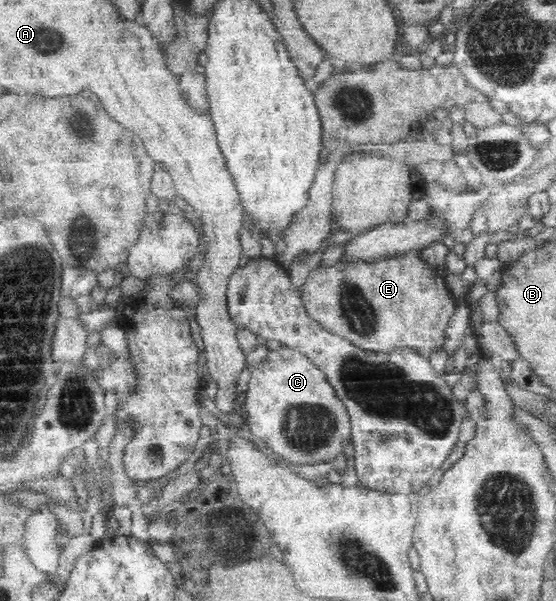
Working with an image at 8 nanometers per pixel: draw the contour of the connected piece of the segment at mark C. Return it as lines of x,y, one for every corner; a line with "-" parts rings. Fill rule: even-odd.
281,346
277,351
269,350
267,355
251,369
248,389
245,393
245,422
255,437
262,439
274,457
290,466
330,462
349,445
351,439
351,418
345,403
337,397
324,371
306,355
296,349

